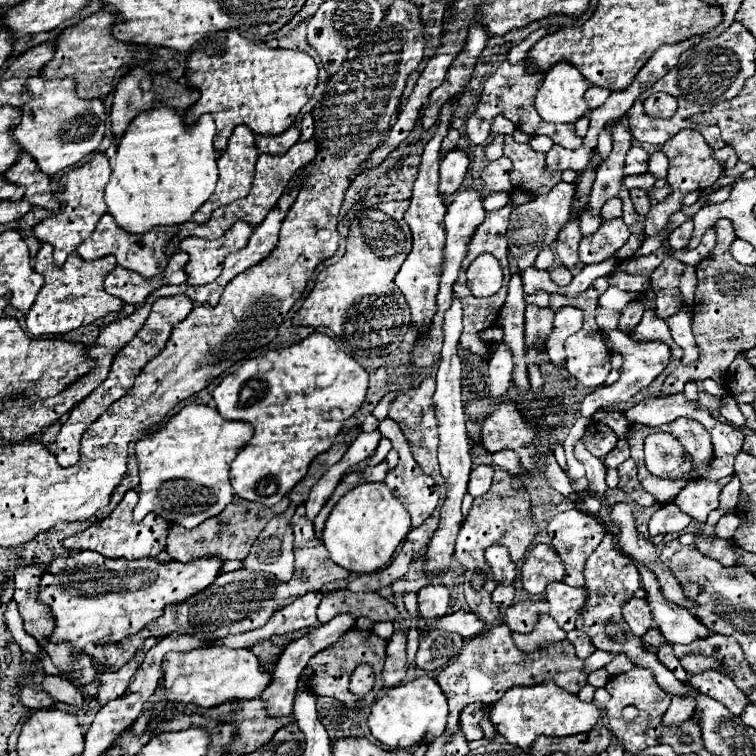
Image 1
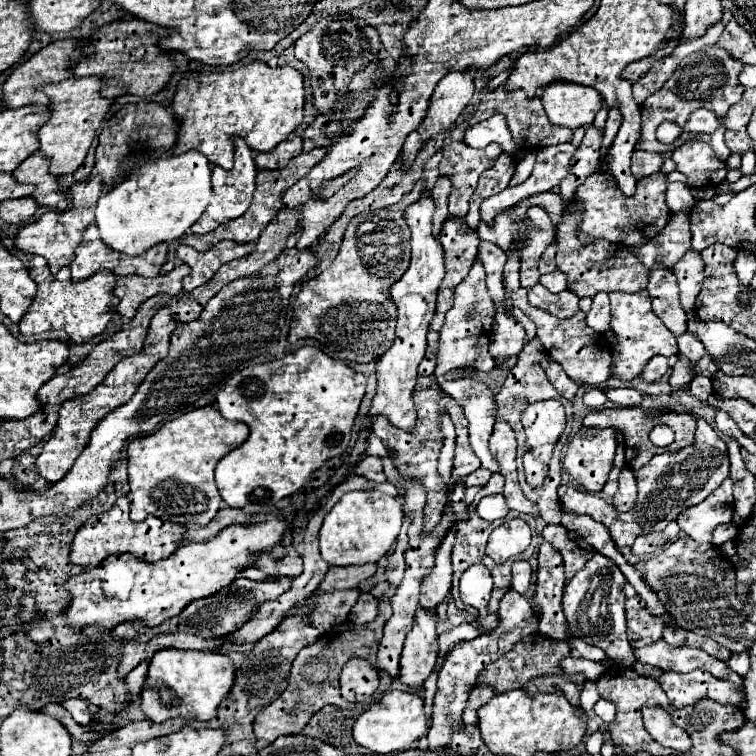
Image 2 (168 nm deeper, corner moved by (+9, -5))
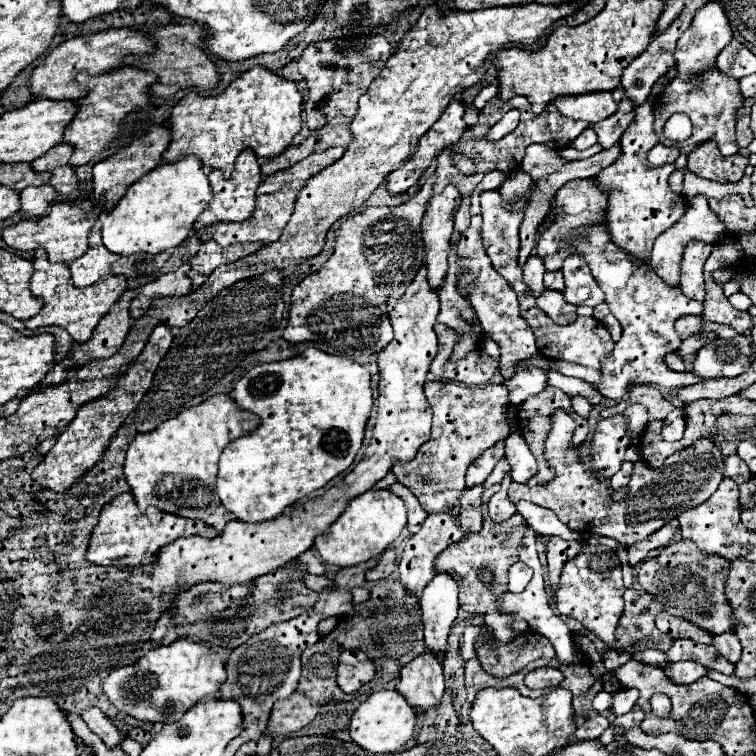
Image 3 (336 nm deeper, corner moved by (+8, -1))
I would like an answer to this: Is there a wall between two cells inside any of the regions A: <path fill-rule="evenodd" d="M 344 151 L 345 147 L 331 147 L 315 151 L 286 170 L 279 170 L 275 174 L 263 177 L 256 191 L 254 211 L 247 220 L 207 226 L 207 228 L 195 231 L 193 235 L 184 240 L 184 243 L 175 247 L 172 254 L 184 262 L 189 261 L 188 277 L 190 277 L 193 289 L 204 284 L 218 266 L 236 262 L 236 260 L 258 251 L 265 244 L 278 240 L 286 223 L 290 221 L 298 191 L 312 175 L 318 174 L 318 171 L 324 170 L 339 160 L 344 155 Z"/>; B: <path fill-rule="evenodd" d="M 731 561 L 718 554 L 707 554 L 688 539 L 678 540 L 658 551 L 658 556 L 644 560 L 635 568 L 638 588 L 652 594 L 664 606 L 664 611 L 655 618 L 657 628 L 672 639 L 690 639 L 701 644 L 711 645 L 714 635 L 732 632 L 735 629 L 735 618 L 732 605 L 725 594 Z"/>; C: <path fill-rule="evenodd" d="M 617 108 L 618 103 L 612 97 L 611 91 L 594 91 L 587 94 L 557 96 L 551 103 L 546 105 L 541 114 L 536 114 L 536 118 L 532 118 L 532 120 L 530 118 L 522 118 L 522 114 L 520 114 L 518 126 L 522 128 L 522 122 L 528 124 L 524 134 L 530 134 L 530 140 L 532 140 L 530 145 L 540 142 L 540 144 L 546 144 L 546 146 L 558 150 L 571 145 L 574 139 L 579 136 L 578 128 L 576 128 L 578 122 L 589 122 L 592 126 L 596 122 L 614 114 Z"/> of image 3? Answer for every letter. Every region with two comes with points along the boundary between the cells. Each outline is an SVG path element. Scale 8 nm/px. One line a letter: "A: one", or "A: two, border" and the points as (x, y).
A: two, border (265, 243), (254, 240), (222, 246), (207, 239), (198, 246), (189, 260)
B: two, border (664, 611), (671, 615), (682, 617), (713, 635)
C: two, border (550, 103), (566, 117), (581, 120)

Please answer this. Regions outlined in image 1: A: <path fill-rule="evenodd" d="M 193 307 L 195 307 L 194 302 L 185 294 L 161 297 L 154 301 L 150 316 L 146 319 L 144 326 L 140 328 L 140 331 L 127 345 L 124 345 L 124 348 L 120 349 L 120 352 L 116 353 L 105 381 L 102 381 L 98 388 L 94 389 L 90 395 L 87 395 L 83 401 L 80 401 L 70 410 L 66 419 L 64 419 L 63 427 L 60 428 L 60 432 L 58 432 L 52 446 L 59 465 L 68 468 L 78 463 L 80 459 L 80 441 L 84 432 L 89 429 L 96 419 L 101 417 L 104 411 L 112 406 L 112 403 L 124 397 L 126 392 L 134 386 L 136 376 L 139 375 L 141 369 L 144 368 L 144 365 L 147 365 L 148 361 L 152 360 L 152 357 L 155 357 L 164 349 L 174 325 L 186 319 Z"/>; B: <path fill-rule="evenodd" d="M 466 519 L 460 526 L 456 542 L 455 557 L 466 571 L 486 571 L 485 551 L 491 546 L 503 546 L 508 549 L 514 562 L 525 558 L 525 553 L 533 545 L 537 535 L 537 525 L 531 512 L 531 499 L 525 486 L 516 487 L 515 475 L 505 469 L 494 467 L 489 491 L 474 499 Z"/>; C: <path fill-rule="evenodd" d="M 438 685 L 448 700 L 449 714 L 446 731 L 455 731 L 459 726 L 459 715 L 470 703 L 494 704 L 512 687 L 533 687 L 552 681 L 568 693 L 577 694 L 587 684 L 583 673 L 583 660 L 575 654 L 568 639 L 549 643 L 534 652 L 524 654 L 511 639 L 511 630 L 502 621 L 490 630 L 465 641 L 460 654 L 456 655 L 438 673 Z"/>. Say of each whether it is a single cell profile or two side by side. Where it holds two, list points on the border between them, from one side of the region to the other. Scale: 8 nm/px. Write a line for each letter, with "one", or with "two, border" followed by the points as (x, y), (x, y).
A: one
B: one
C: one

